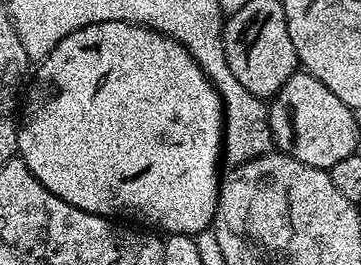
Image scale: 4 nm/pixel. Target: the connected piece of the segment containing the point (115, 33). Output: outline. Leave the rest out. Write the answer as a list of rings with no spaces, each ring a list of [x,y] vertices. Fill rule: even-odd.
[[[103,21],[97,25],[87,25],[85,29],[77,29],[77,33],[69,33],[69,37],[65,37],[65,41],[61,41],[57,45],[57,49],[53,49],[53,53],[49,53],[46,59],[38,64],[39,72],[35,75],[35,84],[31,87],[31,92],[26,92],[25,106],[21,111],[21,122],[19,125],[19,146],[17,148],[18,158],[25,161],[25,165],[33,173],[33,177],[37,177],[37,181],[41,181],[41,185],[45,185],[45,189],[49,189],[49,193],[53,193],[57,197],[61,197],[61,201],[69,201],[69,205],[77,205],[77,209],[85,209],[94,215],[105,215],[108,217],[123,217],[119,215],[128,215],[131,219],[140,219],[143,224],[151,229],[158,229],[167,235],[199,235],[202,231],[208,230],[215,222],[215,216],[219,210],[219,188],[221,186],[221,174],[219,175],[219,159],[221,163],[221,152],[223,150],[223,102],[219,100],[217,89],[209,81],[209,77],[197,65],[194,57],[185,50],[175,39],[170,39],[167,35],[161,34],[160,31],[154,31],[148,27],[138,27],[136,23],[126,23],[125,21]]]

